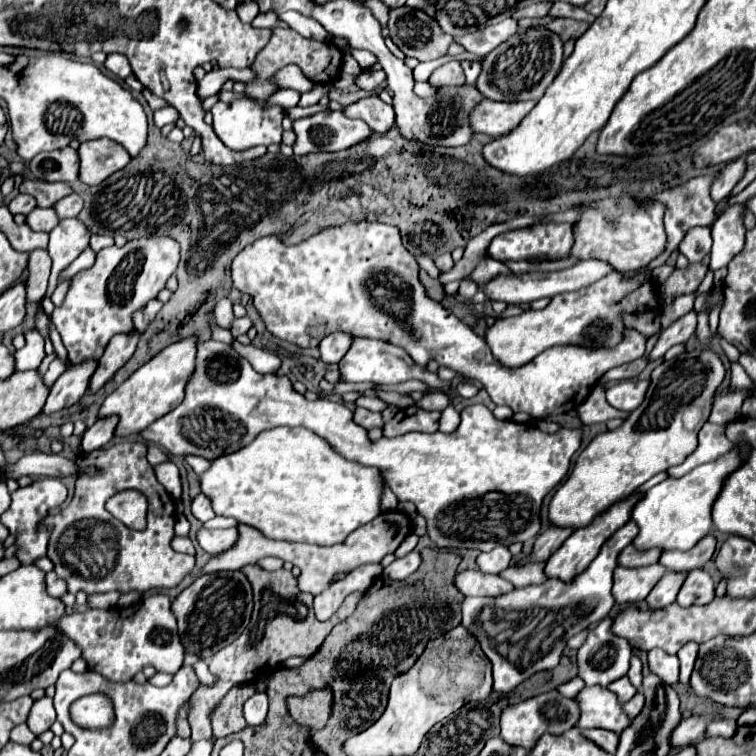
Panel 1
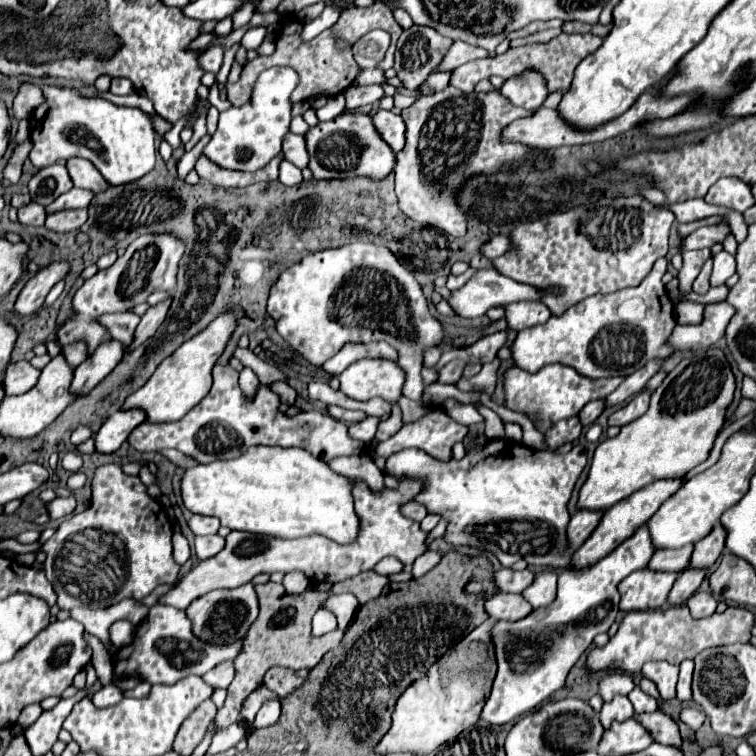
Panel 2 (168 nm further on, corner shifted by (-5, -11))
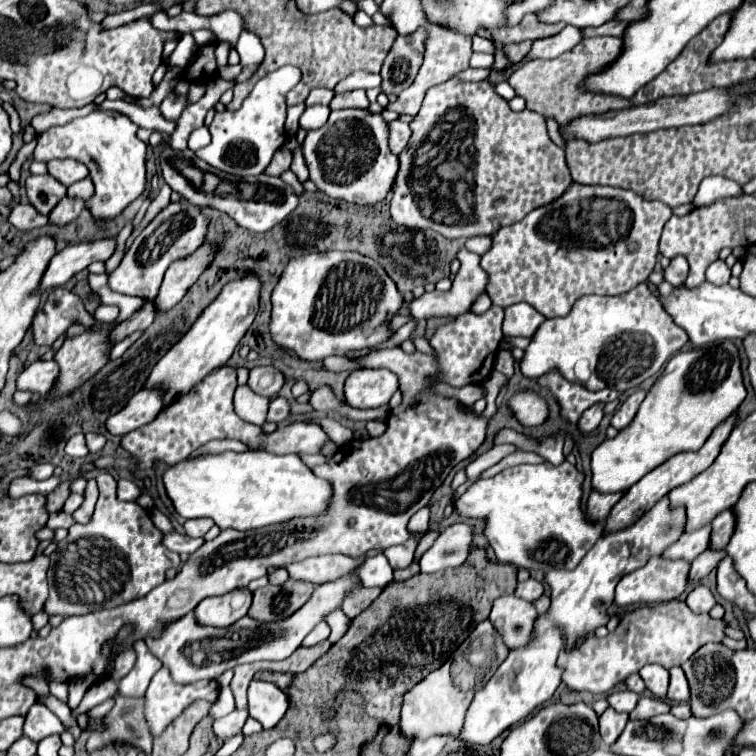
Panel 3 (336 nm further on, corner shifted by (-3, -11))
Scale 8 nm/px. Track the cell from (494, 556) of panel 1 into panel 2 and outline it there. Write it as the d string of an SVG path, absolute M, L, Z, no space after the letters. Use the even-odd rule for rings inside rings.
M500 568L494 572L494 582L498 590L502 592L516 592L520 594L522 588L528 588L534 580L534 574L526 570L512 570L512 568Z

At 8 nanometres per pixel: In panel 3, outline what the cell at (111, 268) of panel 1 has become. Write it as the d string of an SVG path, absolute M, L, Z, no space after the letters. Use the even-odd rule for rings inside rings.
M186 200L170 202L148 226L142 230L142 234L134 240L128 254L122 258L118 268L110 276L110 288L120 294L138 296L138 298L150 298L154 300L158 296L164 272L174 260L180 260L188 254L192 254L196 248L204 244L206 232L208 232L210 218L202 214L200 208L188 204Z

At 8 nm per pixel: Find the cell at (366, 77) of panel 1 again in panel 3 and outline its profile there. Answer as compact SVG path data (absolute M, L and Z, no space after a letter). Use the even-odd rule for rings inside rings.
M354 90L344 94L336 94L328 106L330 106L330 110L368 108L368 98L364 90Z

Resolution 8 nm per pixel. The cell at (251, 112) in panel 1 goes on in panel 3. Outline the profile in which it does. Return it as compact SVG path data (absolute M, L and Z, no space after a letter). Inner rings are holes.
M292 66L278 68L264 76L250 96L244 100L242 108L236 112L224 110L216 112L212 124L208 126L212 142L196 152L196 156L208 162L214 168L220 168L234 176L260 176L274 158L274 152L280 150L288 138L284 130L286 120L286 94L300 80L300 70Z

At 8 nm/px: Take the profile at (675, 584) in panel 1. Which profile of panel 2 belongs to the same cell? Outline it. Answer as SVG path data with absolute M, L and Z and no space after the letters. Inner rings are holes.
M692 568L684 570L676 578L676 582L668 594L668 604L670 606L682 606L700 588L704 578L706 578L706 570L692 570Z

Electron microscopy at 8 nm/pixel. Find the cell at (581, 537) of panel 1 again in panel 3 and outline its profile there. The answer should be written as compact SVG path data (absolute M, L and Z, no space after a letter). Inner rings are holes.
M732 412L732 416L728 416L728 420L724 420L724 424L716 426L716 430L712 432L712 436L706 440L706 444L704 444L698 452L680 452L680 454L668 458L666 462L662 462L660 466L656 466L652 472L648 472L644 478L640 478L634 486L630 486L630 488L624 492L622 500L612 508L612 512L610 512L608 520L606 520L606 532L620 530L620 528L626 528L626 526L634 524L648 508L652 508L652 506L654 506L664 494L668 494L672 488L676 488L676 486L680 486L680 484L692 480L696 474L704 472L704 470L714 462L714 458L718 456L722 444L726 442L726 438L730 436L732 428L736 426L736 420L738 420L738 412Z

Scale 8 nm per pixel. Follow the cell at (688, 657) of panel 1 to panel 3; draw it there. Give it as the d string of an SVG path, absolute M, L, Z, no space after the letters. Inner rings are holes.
M680 666L670 668L670 686L668 686L666 696L672 702L688 702L688 682Z

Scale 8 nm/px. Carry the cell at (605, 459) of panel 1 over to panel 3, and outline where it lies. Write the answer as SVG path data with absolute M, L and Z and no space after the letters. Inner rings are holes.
M726 340L678 352L644 398L632 424L620 430L616 438L604 440L592 452L592 488L598 492L628 490L666 458L678 452L700 450L712 430L726 420L744 402L744 398L746 388L734 342Z

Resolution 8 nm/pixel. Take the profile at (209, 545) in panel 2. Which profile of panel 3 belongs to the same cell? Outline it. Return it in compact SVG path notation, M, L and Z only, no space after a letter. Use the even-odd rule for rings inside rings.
M172 530L162 534L162 544L176 554L192 554L204 544L204 538L190 538L186 534L178 534L176 530Z

